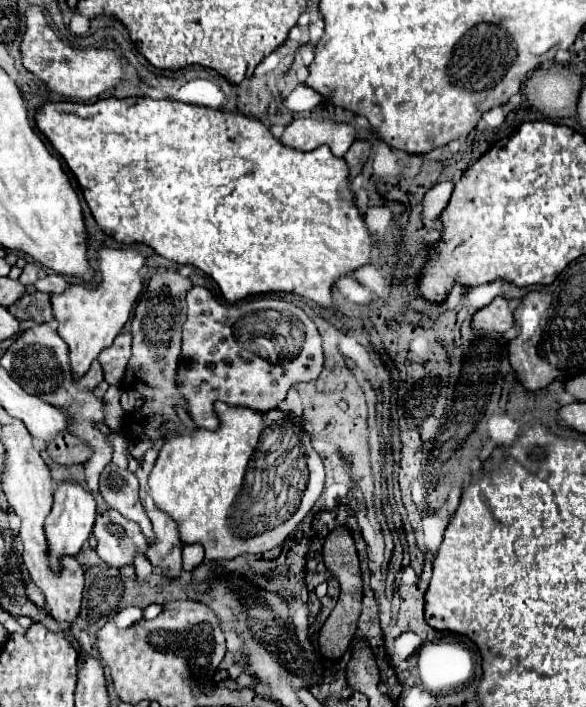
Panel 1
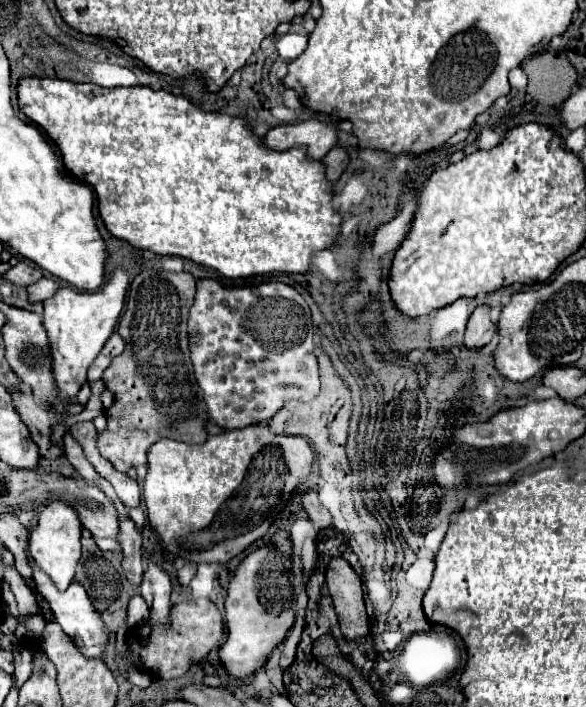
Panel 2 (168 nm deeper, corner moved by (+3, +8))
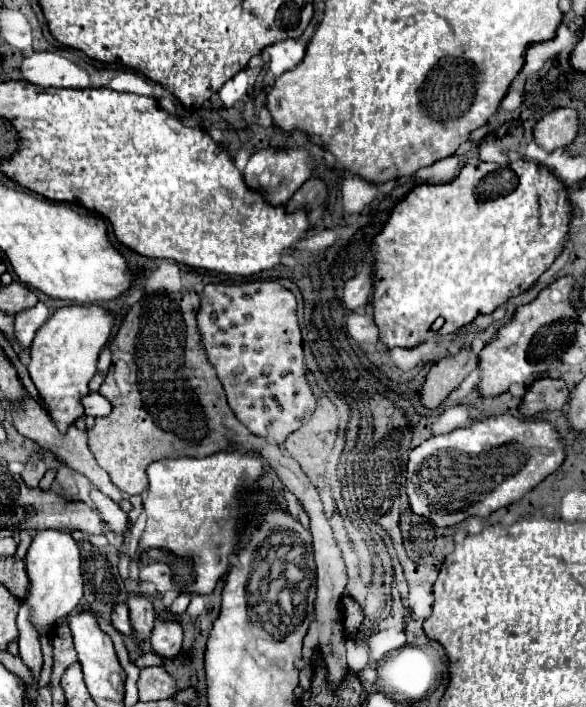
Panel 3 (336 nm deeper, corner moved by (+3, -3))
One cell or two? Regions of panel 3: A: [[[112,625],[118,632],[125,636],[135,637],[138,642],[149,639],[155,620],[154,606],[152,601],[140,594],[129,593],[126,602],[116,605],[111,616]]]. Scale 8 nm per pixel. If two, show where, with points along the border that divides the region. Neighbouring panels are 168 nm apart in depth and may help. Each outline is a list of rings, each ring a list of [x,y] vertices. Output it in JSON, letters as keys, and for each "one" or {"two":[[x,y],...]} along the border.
{"A":{"two":[[126,602],[129,619],[135,636]]}}

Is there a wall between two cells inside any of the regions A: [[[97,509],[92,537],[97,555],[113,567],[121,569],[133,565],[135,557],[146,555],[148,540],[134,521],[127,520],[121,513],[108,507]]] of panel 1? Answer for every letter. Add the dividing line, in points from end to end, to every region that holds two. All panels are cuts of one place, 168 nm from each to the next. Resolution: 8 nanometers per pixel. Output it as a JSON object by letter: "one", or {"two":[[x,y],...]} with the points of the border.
{"A":"one"}

